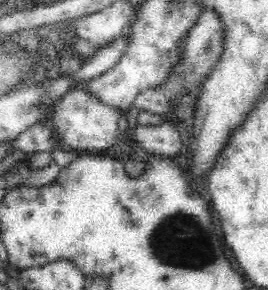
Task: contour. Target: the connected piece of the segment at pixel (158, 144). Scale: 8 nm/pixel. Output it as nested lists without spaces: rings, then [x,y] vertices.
[[[165,120],[157,126],[137,124],[133,136],[133,141],[136,142],[140,151],[147,151],[154,155],[174,158],[184,150],[184,144],[173,120]]]

